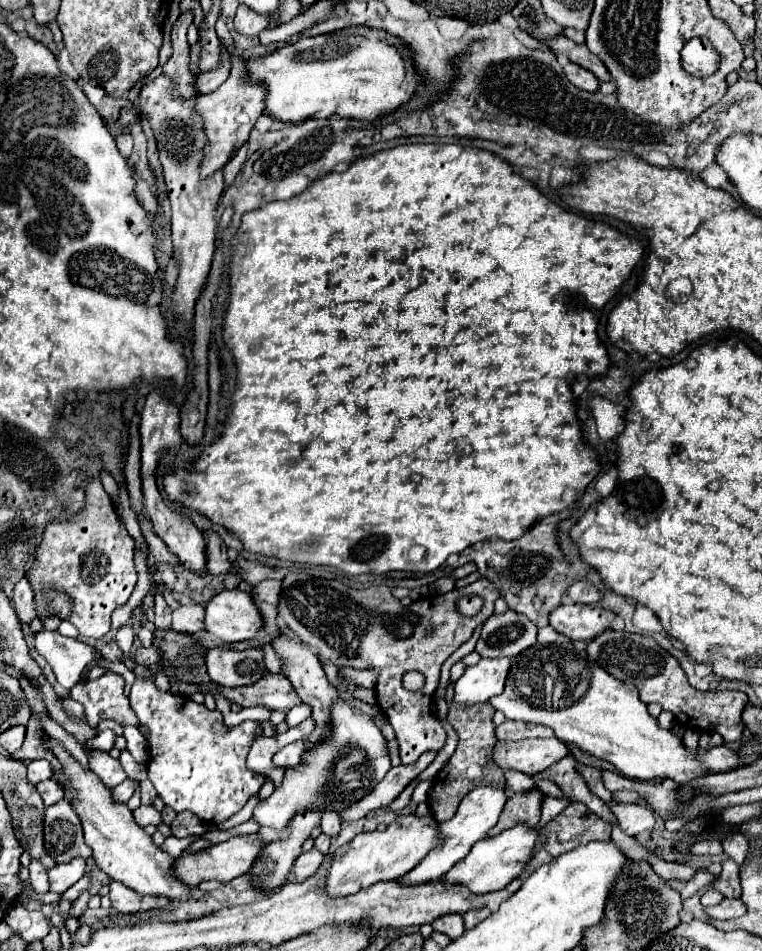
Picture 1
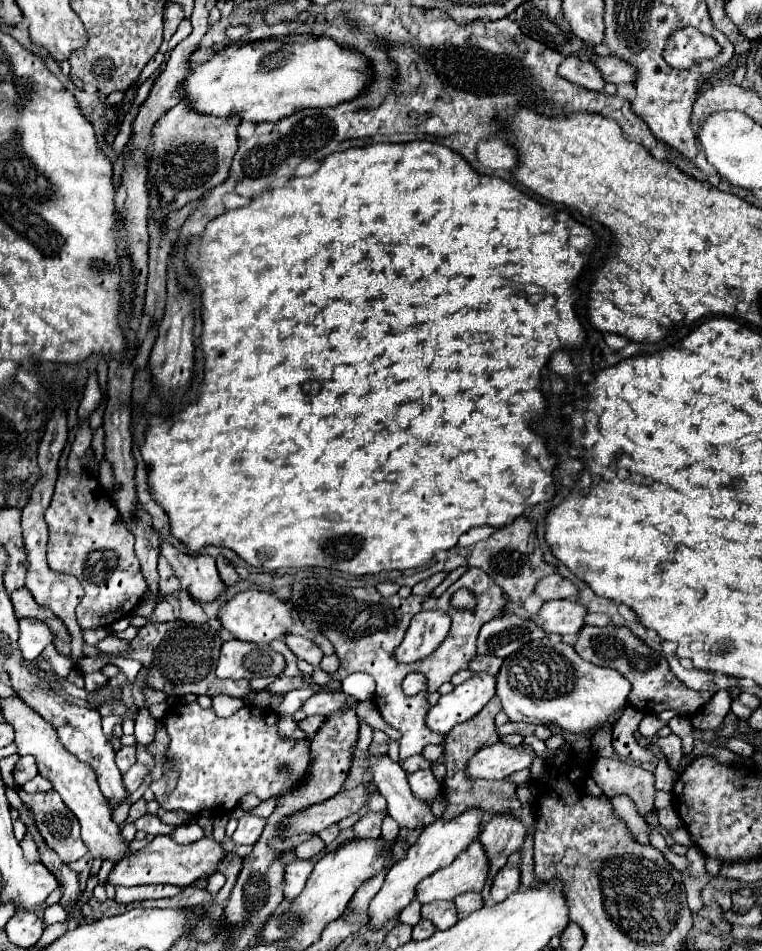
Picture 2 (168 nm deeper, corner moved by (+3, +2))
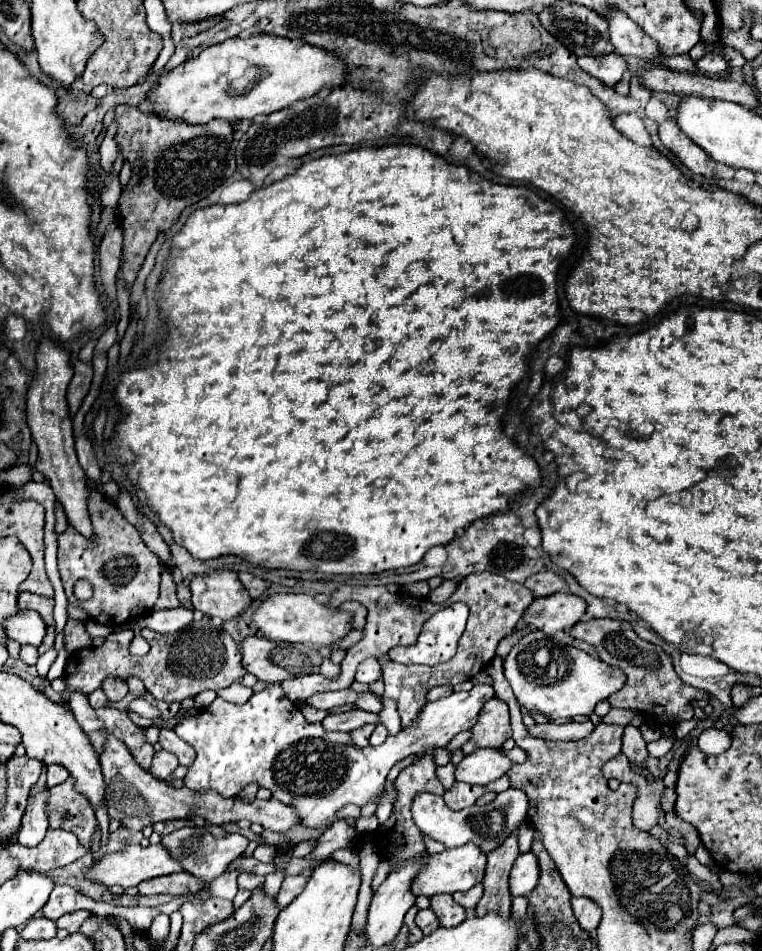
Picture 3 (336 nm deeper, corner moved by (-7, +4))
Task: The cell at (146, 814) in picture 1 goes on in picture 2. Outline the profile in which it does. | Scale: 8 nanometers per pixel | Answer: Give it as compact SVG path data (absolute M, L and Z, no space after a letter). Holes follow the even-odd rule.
M143 815L135 821L135 827L137 831L145 831L145 833L151 833L151 835L171 835L177 827L175 825L165 825L157 815Z

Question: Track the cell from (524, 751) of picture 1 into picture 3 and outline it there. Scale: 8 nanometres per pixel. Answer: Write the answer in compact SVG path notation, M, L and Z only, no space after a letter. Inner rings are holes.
M477 749L457 765L455 779L471 785L487 785L507 775L513 765L515 763L505 755L503 749Z

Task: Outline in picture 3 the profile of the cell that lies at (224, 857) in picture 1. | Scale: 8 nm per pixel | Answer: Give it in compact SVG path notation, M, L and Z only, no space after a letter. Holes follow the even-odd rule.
M161 843L159 845L149 845L147 849L143 849L141 845L129 845L123 851L103 855L99 863L93 863L93 867L89 869L89 879L99 883L99 885L105 885L105 887L121 885L123 889L129 889L133 885L139 885L145 879L171 875L171 873L179 873L179 871L183 871L181 863L175 861Z

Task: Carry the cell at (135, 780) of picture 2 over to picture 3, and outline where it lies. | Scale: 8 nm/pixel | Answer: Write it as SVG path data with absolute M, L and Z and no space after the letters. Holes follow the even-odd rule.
M159 751L153 755L153 761L151 761L151 767L147 769L155 779L161 779L161 781L167 781L169 775L177 769L177 757L169 751Z

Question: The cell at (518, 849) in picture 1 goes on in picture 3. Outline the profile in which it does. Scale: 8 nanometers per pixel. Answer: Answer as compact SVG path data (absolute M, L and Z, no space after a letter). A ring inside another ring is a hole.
M467 843L467 845L461 845L461 847L453 847L453 849L445 849L443 853L427 857L427 865L421 869L421 873L413 881L411 891L415 895L427 895L427 897L433 897L433 895L439 895L439 893L469 891L471 887L475 887L477 883L483 881L485 863L487 863L485 853L473 843Z

